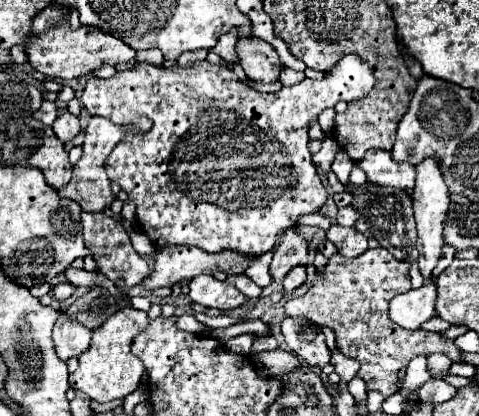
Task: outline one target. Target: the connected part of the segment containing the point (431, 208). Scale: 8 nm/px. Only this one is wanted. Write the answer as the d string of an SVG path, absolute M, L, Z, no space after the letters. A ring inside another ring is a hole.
M426 160L426 164L422 164L422 168L416 168L418 176L416 176L416 186L412 190L412 200L414 200L414 218L418 224L418 266L420 272L424 276L424 284L428 284L432 280L432 270L436 268L440 256L442 256L442 220L446 218L448 206L450 206L450 194L448 188L442 180L442 174L438 172L438 164L434 160Z

